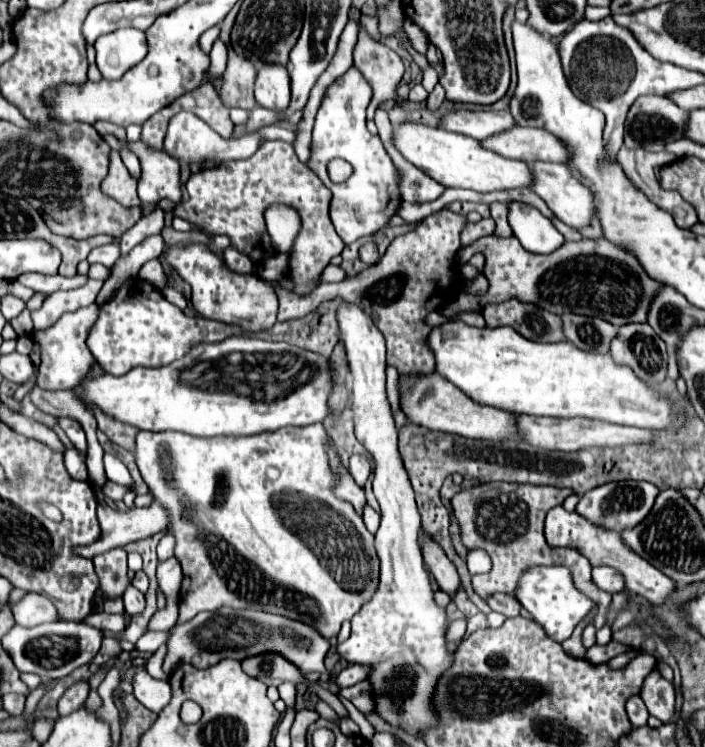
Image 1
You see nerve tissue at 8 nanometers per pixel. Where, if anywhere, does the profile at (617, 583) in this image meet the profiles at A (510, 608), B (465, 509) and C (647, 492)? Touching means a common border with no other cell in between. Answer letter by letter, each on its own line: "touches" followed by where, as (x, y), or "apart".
A: apart
B: touches (597, 584)
C: apart

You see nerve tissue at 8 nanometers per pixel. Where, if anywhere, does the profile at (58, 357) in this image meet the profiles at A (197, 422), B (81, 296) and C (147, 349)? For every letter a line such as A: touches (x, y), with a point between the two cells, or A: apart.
A: touches (79, 384)
B: touches (64, 314)
C: touches (88, 333)

